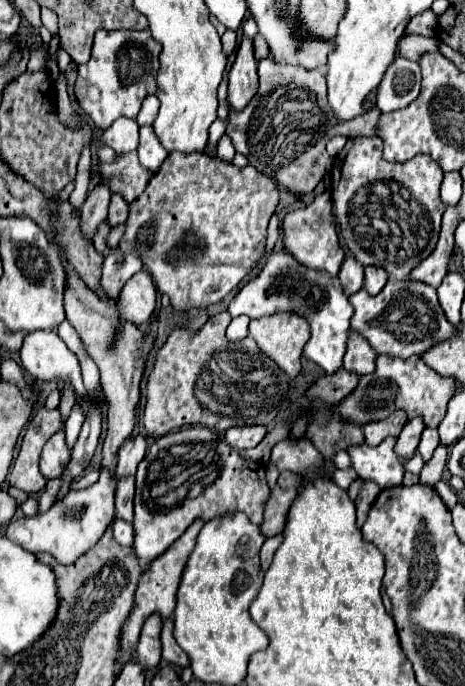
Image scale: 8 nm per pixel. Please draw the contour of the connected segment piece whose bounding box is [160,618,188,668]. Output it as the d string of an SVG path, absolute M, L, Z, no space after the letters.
M166 618L162 624L162 658L172 664L172 666L188 666L188 656L184 650L176 644L174 634L172 634L172 618Z

